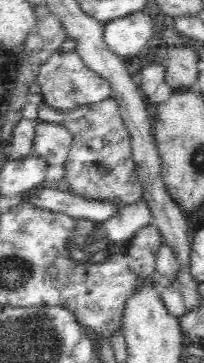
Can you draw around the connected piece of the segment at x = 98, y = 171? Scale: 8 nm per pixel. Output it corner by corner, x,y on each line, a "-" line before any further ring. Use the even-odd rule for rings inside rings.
108,97
105,101
76,108
70,114
58,113
44,103
37,107
37,112
38,118
65,126
72,134
64,176
68,192
87,200
114,202
119,209
135,204
143,198
143,189
138,183
131,151
131,136
120,114
116,97
-
92,140
102,142
100,150
88,150
88,142

